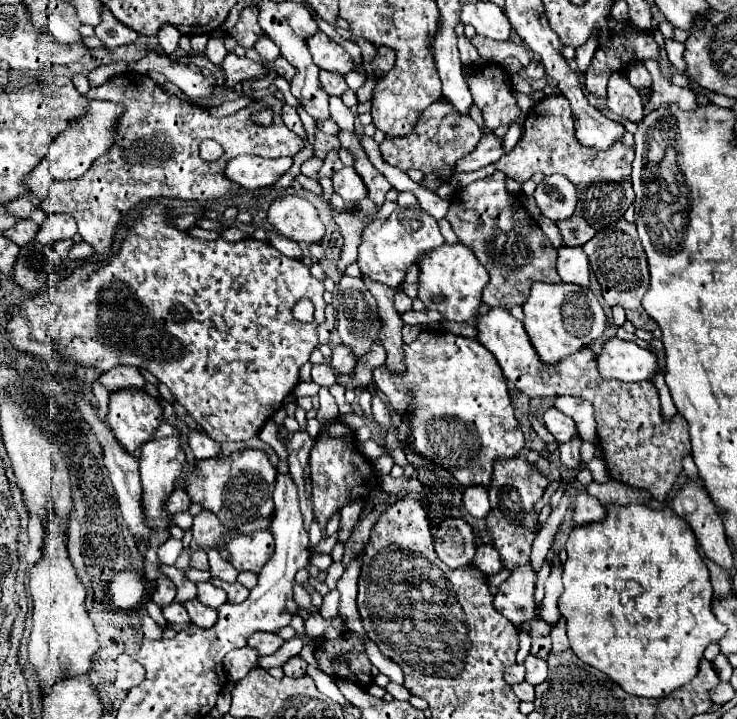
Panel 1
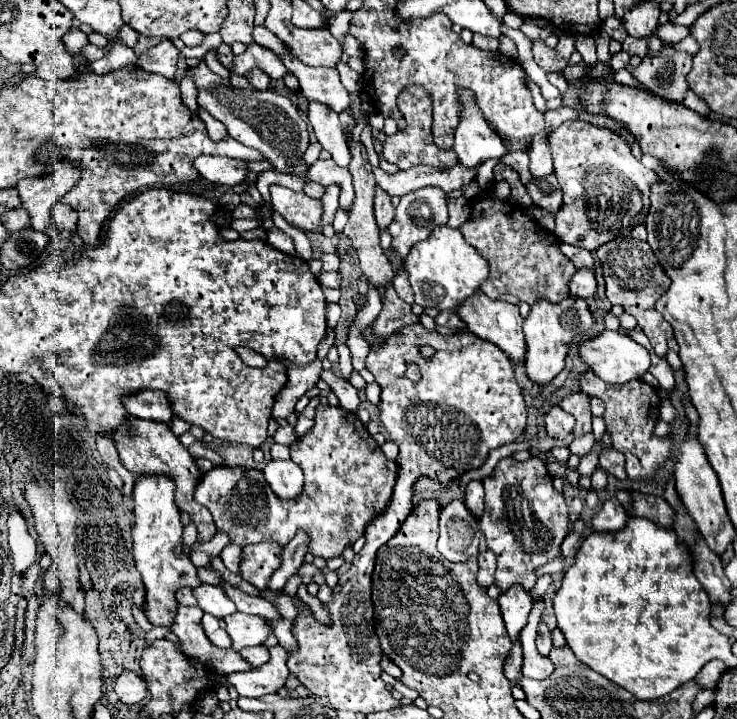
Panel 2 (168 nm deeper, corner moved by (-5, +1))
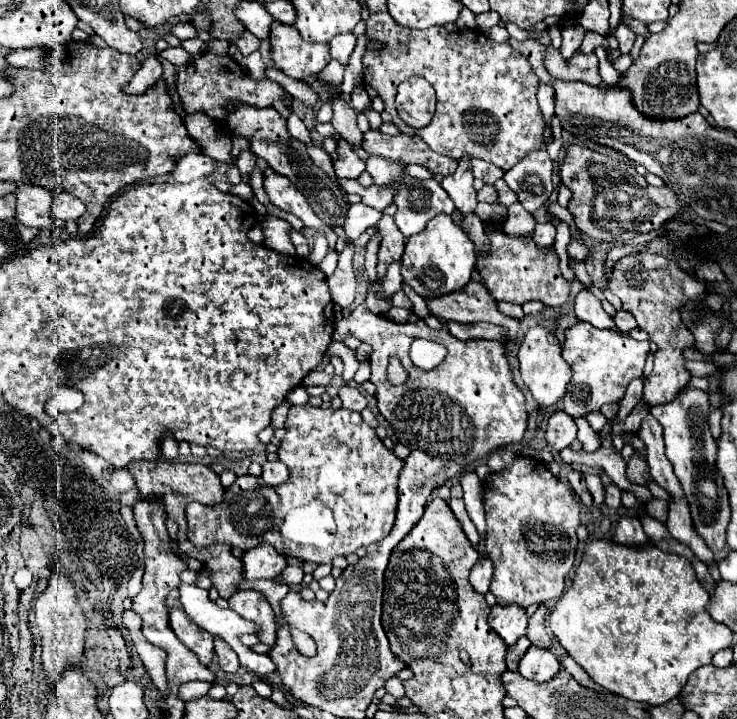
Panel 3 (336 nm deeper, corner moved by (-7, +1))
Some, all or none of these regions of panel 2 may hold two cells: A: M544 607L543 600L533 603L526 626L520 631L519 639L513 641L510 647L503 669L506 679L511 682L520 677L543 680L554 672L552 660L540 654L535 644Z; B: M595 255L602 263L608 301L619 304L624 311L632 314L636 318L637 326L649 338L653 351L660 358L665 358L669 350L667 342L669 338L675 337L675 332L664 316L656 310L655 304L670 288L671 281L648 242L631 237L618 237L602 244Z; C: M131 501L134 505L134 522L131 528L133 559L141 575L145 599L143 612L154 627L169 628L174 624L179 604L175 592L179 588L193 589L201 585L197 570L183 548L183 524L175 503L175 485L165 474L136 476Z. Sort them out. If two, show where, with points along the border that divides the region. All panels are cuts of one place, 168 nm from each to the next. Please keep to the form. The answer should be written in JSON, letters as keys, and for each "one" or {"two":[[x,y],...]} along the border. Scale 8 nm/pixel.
{"A":{"two":[[519,639],[522,653],[521,674],[523,676]]},"B":"one","C":"one"}

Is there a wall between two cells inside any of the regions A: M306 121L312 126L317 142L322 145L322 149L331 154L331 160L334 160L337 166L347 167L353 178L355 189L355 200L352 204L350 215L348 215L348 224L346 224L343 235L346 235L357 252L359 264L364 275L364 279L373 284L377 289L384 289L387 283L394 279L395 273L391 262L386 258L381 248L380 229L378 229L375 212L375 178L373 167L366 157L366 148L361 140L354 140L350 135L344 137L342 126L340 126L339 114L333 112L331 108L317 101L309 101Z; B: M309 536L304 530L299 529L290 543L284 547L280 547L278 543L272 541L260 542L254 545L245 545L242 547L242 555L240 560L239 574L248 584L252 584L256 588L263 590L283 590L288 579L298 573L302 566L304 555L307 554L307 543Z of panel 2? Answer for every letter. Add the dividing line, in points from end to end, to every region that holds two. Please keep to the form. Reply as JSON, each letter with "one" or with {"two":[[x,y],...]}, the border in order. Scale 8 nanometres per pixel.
{"A":{"two":[[347,138],[346,142],[350,154],[350,161],[347,167]]},"B":{"two":[[282,547],[280,550],[280,563],[269,577],[265,589]]}}

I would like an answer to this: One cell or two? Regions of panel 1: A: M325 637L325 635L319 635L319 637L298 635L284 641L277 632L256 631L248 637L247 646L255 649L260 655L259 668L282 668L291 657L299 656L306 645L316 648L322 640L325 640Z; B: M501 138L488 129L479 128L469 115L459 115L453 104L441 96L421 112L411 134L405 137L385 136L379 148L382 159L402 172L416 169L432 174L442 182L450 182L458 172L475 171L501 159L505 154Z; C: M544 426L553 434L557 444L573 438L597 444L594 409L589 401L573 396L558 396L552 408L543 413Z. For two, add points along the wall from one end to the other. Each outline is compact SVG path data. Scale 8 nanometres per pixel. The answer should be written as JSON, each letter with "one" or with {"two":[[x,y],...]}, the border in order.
{"A":{"two":[[285,641],[274,652],[260,656]]},"B":{"two":[[485,130],[476,147],[457,164],[458,171]]},"C":{"two":[[552,408],[554,407],[564,412],[574,422],[580,437]]}}

